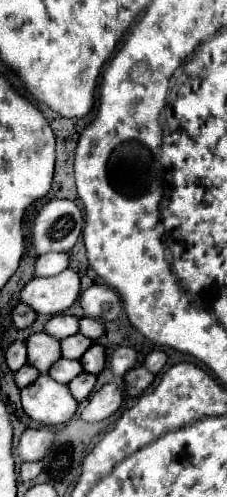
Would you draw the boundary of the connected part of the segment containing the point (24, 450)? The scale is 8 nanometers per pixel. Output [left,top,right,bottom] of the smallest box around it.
[17,429,55,461]

